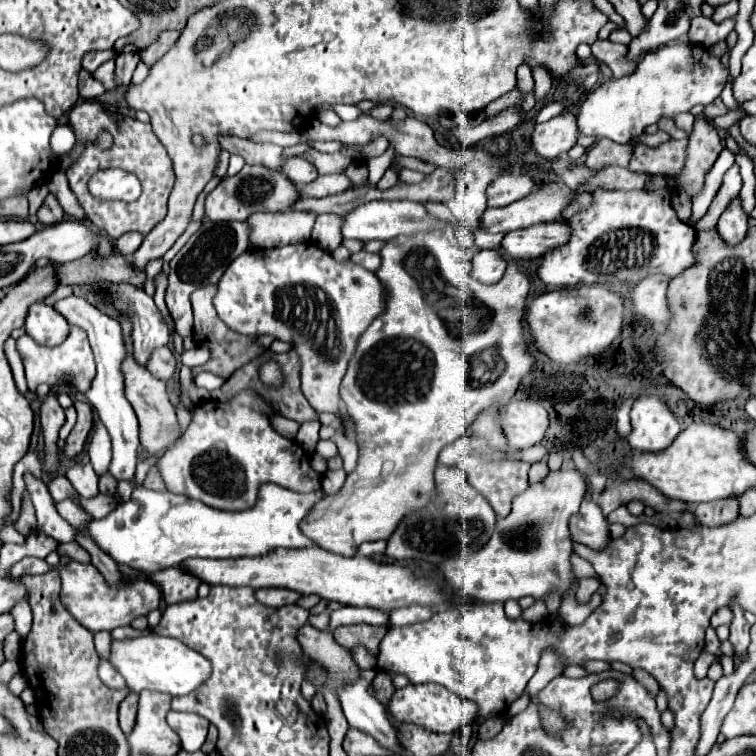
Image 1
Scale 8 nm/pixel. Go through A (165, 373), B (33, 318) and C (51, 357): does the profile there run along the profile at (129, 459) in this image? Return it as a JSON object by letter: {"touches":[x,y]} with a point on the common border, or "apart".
{"A":"apart","B":{"touches":[62,315]},"C":{"touches":[95,366]}}

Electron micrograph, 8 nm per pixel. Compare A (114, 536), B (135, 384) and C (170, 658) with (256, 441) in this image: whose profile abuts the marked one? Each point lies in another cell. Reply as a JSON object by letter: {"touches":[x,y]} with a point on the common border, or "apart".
{"A":{"touches":[244,509]},"B":{"touches":[175,442]},"C":"apart"}

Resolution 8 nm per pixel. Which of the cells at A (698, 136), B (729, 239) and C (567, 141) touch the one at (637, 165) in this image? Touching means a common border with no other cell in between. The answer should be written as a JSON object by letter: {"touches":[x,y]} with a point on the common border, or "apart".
{"A":{"touches":[685,158]},"B":"apart","C":"apart"}

